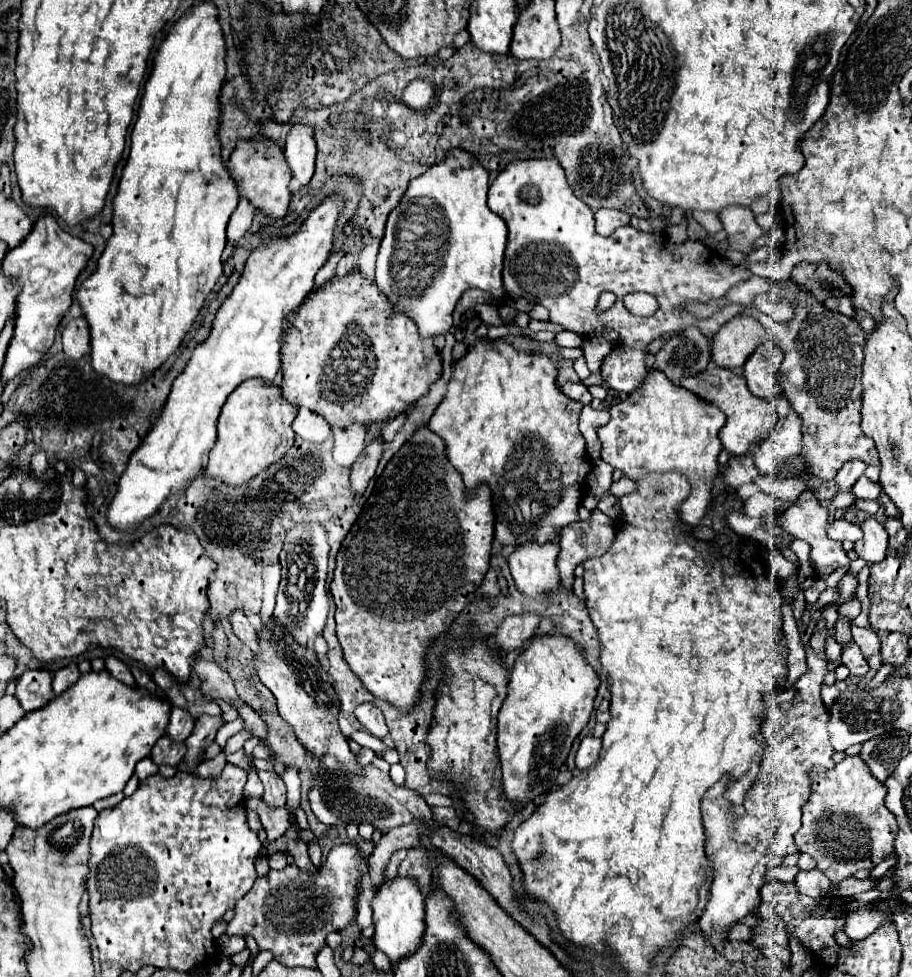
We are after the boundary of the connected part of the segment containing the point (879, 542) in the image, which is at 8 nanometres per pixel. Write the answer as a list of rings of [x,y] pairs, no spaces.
[[[875,518],[861,520],[859,528],[863,530],[863,538],[855,542],[853,550],[857,552],[859,558],[863,558],[869,564],[881,562],[881,558],[885,558],[885,550],[887,550],[885,528]]]

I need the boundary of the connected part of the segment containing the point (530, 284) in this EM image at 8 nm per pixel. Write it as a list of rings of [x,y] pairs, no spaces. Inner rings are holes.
[[[555,158],[509,162],[489,186],[487,204],[509,228],[503,260],[505,292],[511,298],[525,296],[527,292],[563,292],[559,296],[541,296],[535,302],[545,306],[551,322],[565,326],[565,330],[581,336],[603,336],[615,348],[623,348],[621,352],[611,352],[601,366],[601,376],[613,380],[613,386],[609,386],[613,390],[631,392],[639,386],[645,378],[645,346],[651,340],[693,324],[711,338],[725,322],[745,312],[741,304],[727,304],[711,318],[695,318],[683,312],[689,302],[725,298],[729,288],[747,280],[751,272],[741,266],[729,266],[703,242],[685,240],[675,244],[663,234],[641,232],[633,226],[617,228],[609,238],[599,236],[591,208],[573,194]],[[601,292],[613,292],[617,300],[607,312],[597,314],[595,308]],[[629,292],[653,294],[659,310],[647,318],[629,314],[623,306],[623,296]]]

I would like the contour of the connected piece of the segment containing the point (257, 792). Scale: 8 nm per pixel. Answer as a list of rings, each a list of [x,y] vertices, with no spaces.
[[[251,766],[251,774],[249,774],[249,780],[245,784],[245,798],[251,798],[251,796],[257,796],[257,798],[263,796],[263,784],[257,778],[255,766]]]

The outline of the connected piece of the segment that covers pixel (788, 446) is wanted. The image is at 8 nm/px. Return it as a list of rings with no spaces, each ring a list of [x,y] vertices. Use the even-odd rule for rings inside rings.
[[[779,394],[773,404],[779,420],[769,438],[761,442],[761,452],[753,456],[757,470],[763,474],[785,472],[787,466],[783,462],[801,452],[801,418],[797,418],[797,412],[783,394]]]

